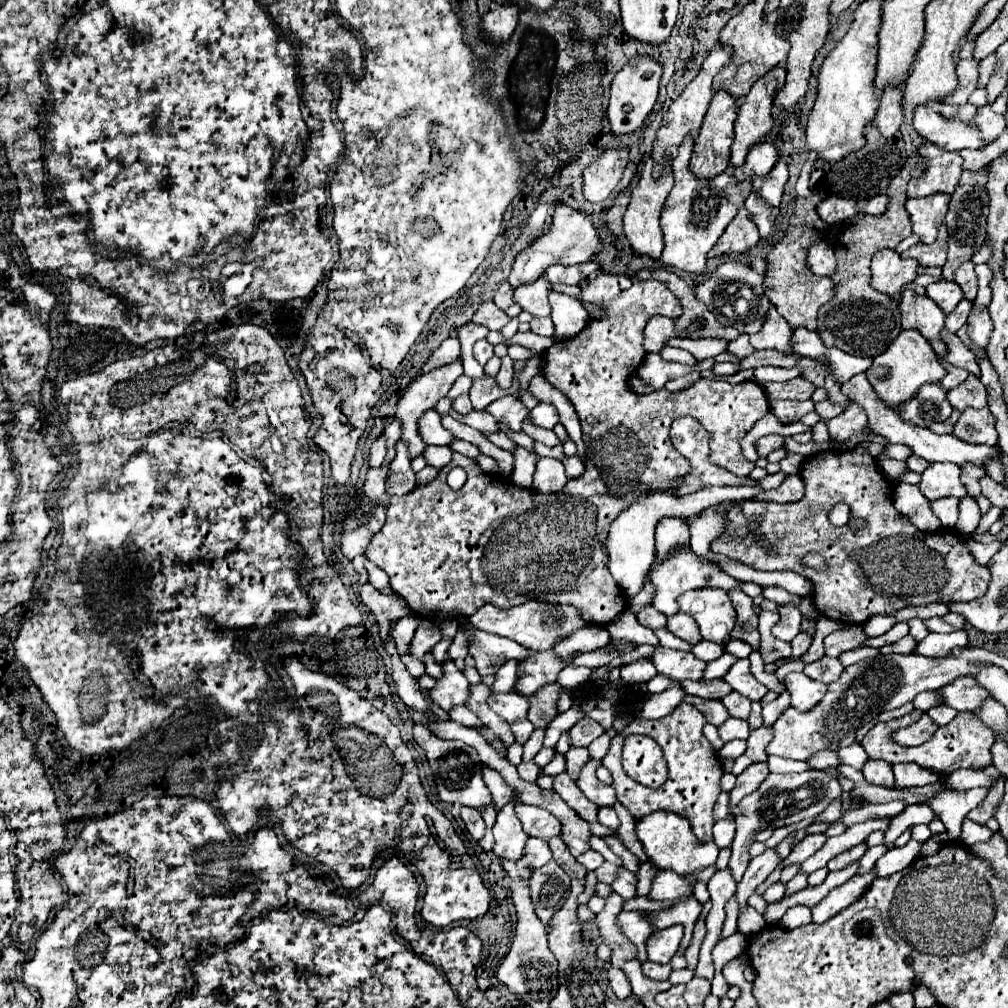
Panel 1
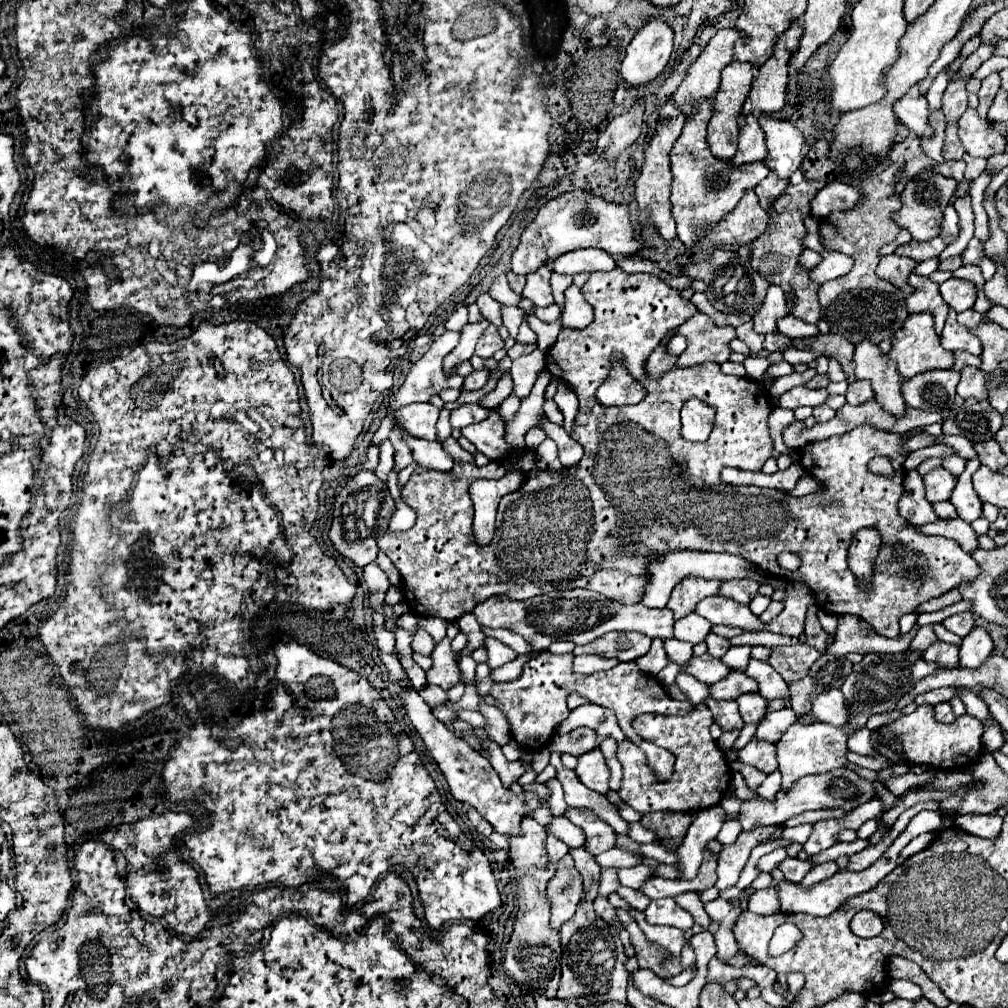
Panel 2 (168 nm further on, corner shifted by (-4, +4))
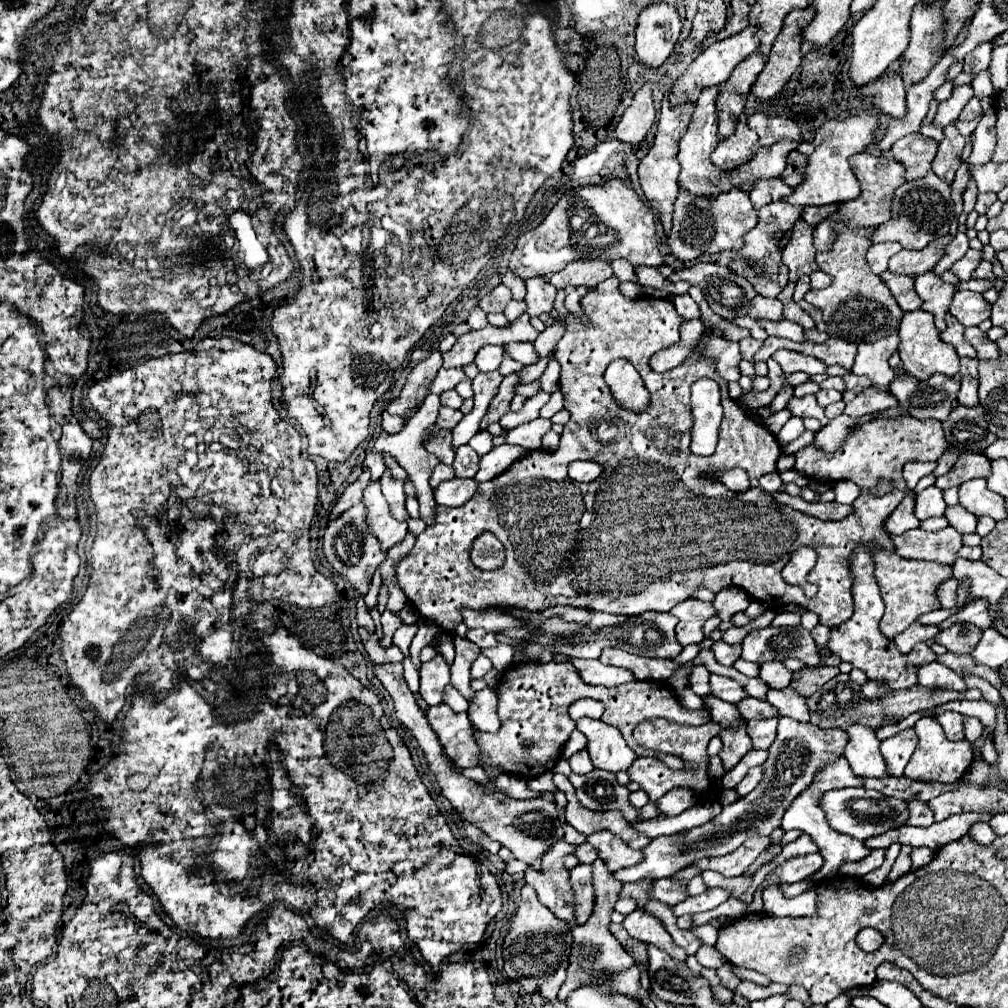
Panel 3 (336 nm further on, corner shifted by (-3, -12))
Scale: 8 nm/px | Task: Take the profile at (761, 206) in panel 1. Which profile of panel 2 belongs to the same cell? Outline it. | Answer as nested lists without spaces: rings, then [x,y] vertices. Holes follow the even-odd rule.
[[[772,172],[754,188],[754,192],[760,198],[760,206],[768,212],[772,208],[772,204],[780,198],[780,194],[786,190],[788,180],[780,180],[778,176],[772,176]]]

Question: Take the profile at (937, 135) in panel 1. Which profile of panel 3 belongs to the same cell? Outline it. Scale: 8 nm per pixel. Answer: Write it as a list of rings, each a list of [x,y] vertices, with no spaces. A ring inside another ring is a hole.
[[[887,70],[881,78],[857,90],[857,96],[865,98],[871,106],[893,118],[905,116],[905,84],[897,72]]]

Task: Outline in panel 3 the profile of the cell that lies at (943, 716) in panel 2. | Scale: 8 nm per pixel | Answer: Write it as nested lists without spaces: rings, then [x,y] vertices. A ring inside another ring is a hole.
[[[945,712],[945,714],[939,714],[935,716],[939,720],[939,724],[943,726],[945,730],[945,736],[949,740],[963,740],[965,738],[965,728],[963,728],[963,722],[965,722],[965,716],[961,716],[959,712]]]

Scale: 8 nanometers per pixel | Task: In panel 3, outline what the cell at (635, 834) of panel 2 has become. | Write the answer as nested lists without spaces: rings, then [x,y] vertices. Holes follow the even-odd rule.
[[[749,836],[737,850],[733,850],[731,854],[723,856],[723,858],[707,858],[697,862],[697,866],[701,870],[717,870],[723,876],[741,876],[751,864],[753,860],[771,844],[771,838],[763,836],[763,838],[755,838]]]

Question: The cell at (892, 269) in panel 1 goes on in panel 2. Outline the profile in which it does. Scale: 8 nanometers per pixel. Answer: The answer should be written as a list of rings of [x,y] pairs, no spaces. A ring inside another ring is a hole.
[[[886,254],[886,256],[880,256],[876,276],[892,282],[896,288],[904,288],[914,268],[916,268],[916,262],[912,258],[902,258],[898,254]]]

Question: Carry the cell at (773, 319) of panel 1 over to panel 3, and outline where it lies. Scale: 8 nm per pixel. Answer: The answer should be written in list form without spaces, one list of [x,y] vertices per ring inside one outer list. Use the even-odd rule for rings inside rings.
[[[757,294],[751,300],[749,316],[753,320],[781,320],[783,318],[783,304],[777,298],[763,298]]]

